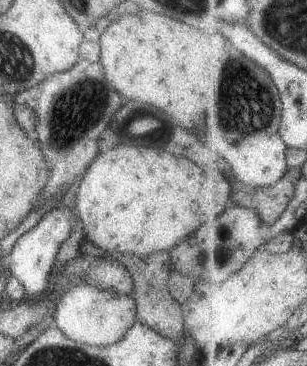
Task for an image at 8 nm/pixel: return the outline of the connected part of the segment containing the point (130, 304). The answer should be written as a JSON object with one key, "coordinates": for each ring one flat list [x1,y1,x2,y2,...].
{"coordinates":[[79,281,77,286,68,288,59,298,53,312,51,326,77,344,98,347,119,342,136,320,136,304,130,295,99,289]]}

